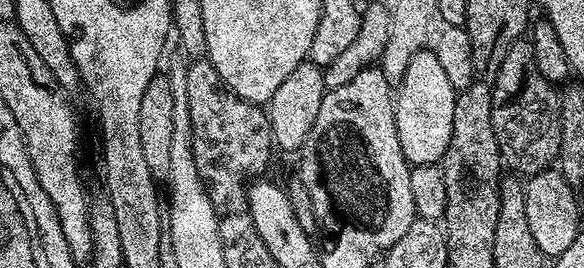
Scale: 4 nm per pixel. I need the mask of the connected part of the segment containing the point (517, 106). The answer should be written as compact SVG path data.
M530 74L524 80L520 93L509 104L492 113L492 125L500 147L500 159L513 173L535 174L557 163L562 142L560 125L560 92L546 78Z

